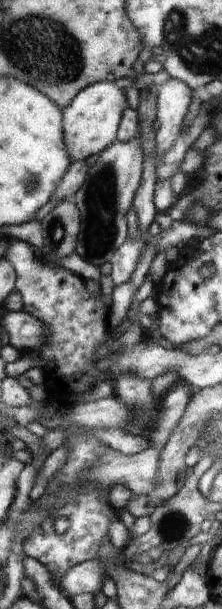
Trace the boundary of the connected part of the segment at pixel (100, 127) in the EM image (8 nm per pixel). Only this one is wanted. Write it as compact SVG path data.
M98 81L80 91L63 110L64 144L70 162L86 160L106 150L117 140L117 130L129 104L123 89L114 82Z

